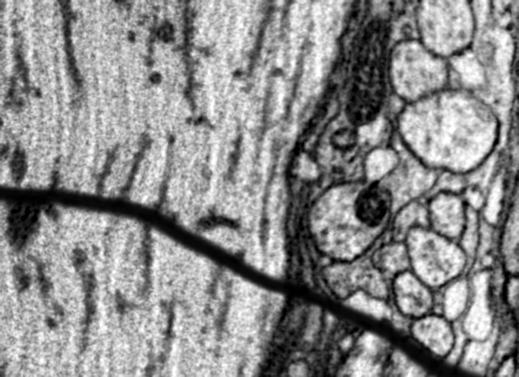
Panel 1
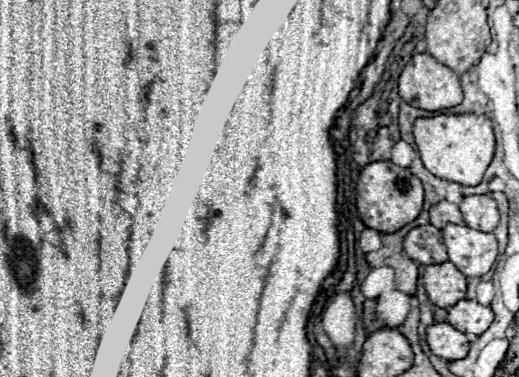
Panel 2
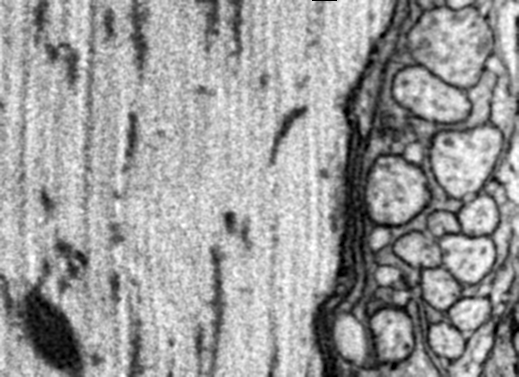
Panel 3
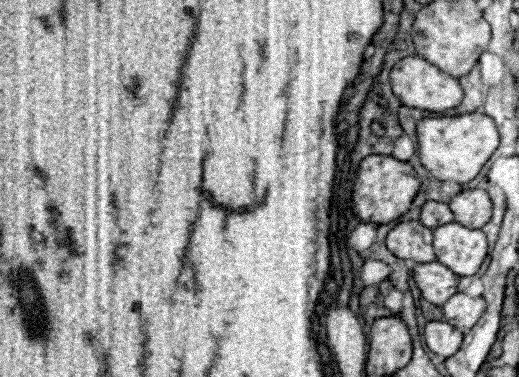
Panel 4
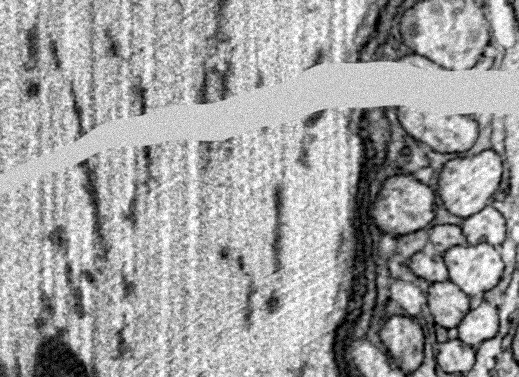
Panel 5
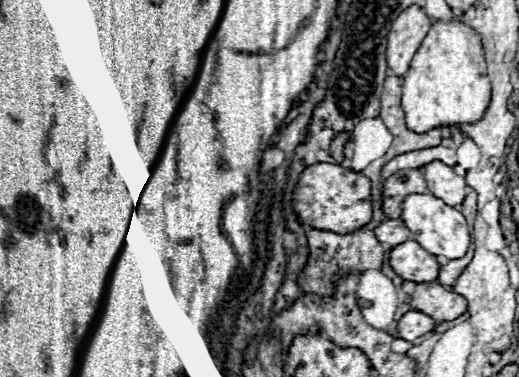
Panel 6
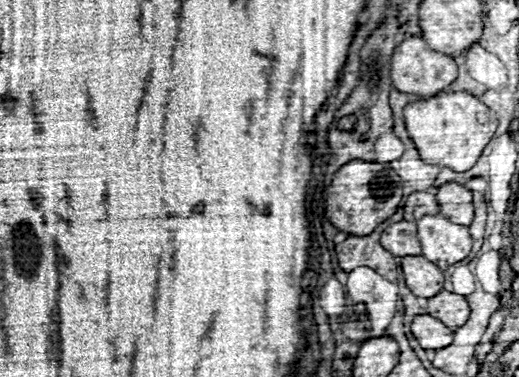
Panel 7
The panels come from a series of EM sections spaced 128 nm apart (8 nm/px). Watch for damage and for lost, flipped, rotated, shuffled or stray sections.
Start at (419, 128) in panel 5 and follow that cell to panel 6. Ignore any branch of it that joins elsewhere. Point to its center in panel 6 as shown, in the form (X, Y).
(407, 33)

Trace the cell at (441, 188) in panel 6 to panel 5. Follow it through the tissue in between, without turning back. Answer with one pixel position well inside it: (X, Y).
(487, 227)

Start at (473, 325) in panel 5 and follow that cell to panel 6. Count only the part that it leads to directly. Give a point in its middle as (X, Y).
(443, 305)

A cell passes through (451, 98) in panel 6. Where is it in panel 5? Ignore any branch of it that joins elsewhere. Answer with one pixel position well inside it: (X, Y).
(468, 184)

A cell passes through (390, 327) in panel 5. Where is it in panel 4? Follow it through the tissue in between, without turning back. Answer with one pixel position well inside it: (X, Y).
(390, 346)

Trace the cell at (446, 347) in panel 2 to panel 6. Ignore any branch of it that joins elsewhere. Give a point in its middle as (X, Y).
(416, 325)

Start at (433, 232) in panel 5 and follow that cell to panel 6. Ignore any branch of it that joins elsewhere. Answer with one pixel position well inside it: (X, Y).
(398, 187)

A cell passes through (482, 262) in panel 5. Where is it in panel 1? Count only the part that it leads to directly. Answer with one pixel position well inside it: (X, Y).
(436, 261)

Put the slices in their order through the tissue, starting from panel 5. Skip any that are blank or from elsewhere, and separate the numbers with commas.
5, 3, 4, 2, 7, 1, 6

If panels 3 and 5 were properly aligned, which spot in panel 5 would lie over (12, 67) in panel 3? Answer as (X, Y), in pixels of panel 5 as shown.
(7, 40)

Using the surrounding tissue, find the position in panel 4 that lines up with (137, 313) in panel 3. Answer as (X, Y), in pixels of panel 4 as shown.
(135, 314)

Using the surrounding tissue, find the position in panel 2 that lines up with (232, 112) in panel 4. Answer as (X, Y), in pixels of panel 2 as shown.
(247, 118)

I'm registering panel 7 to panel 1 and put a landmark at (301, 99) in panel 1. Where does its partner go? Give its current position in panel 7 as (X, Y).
(301, 85)

